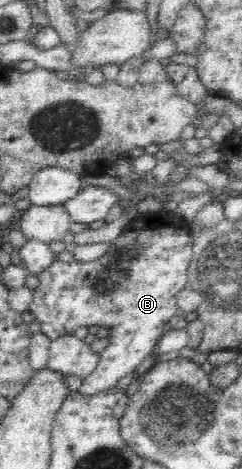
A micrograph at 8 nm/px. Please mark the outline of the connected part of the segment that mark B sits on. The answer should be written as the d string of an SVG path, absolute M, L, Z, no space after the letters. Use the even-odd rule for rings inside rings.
M159 210L149 212L139 218L130 220L122 234L113 240L108 253L89 262L77 261L73 253L63 251L54 254L52 263L36 274L39 286L34 290L30 311L34 320L41 325L41 332L49 340L57 340L60 336L71 334L80 326L106 326L111 332L108 346L99 353L97 368L82 379L78 392L85 396L93 396L113 388L121 378L133 372L143 362L158 343L160 336L168 329L168 322L180 313L176 296L188 284L189 264L192 260L193 243L190 224L179 215Z

